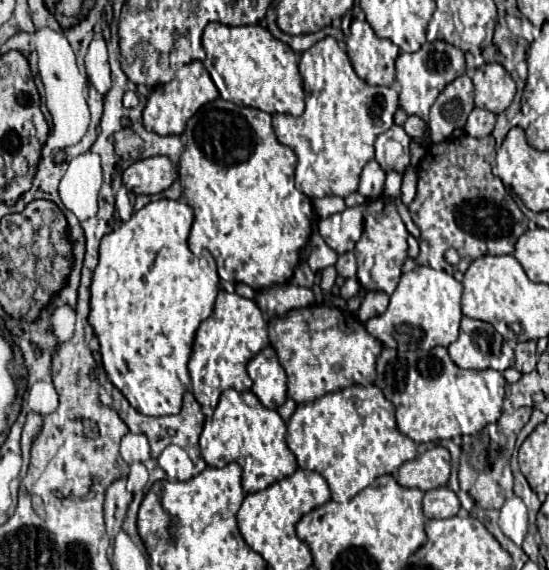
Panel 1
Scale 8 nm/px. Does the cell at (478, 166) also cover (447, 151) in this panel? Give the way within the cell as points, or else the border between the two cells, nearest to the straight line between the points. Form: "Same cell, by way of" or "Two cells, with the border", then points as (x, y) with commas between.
Same cell, by way of (474, 157)

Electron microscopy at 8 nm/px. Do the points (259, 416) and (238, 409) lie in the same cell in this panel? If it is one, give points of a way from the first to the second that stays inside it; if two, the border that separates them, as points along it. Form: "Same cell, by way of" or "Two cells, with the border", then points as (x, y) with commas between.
Same cell, by way of (250, 413)

